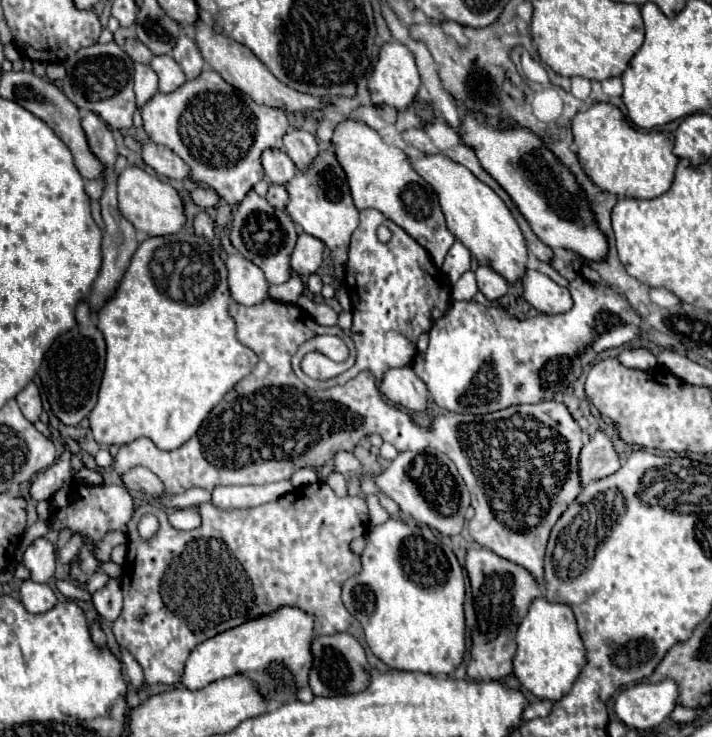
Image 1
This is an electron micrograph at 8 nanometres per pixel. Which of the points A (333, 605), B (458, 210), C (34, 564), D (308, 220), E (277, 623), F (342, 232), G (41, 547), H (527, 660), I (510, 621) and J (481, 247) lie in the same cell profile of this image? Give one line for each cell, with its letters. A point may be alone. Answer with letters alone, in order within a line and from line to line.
A
B J
C G
D F
E
H
I

